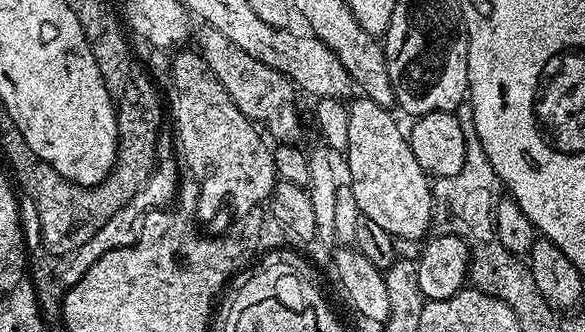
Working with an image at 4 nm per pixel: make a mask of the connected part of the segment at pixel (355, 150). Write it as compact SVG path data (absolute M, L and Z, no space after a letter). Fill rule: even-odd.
M351 99L348 104L348 146L344 153L346 168L350 171L348 183L352 194L356 194L356 206L360 206L363 216L372 218L372 222L399 241L421 241L427 235L425 232L432 228L431 177L426 175L420 162L416 162L407 133L394 121L395 113L371 100L357 99Z

